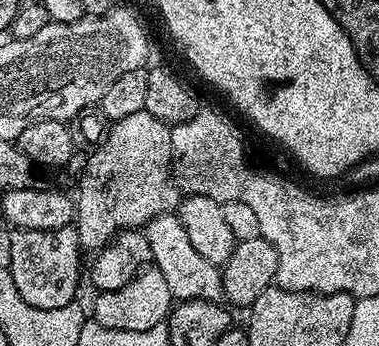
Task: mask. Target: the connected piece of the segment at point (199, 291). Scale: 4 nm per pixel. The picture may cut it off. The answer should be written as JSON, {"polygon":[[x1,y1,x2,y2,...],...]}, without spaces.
{"polygon":[[170,213,159,215,145,224,143,233,149,242,153,254,152,266,163,273,167,280,167,289,171,289,174,300,186,299,211,299,214,301,222,298,221,267,216,263,207,261,207,257,195,253,195,245,187,238,187,229,183,229,180,214]]}

